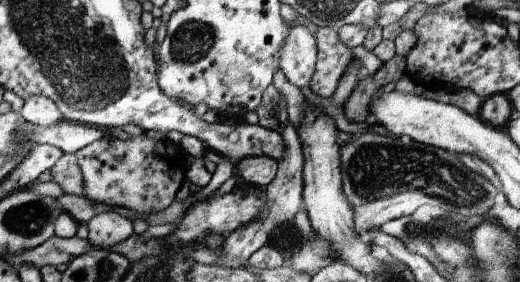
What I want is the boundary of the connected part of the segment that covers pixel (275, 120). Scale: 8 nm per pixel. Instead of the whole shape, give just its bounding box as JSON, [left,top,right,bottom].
[256,85,290,132]

